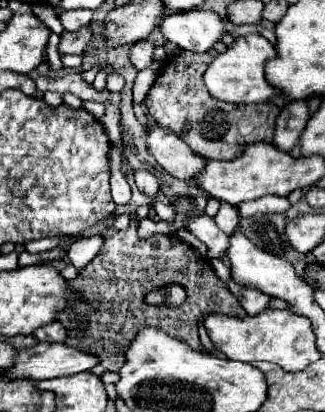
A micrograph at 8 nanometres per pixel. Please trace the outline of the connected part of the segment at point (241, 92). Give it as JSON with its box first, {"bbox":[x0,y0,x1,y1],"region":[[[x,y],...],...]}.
{"bbox":[205,34,279,104],"region":[[[247,34],[241,38],[235,38],[231,46],[223,54],[211,60],[211,64],[205,70],[205,86],[209,94],[223,102],[235,102],[235,104],[259,104],[267,102],[269,96],[277,96],[279,92],[269,86],[265,80],[265,62],[275,56],[275,48],[269,40],[265,40],[261,34]]]}

